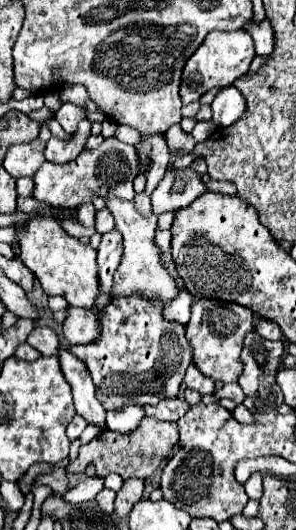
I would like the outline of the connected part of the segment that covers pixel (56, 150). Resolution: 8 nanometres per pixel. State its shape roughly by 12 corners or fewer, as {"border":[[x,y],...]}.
{"border":[[82,120],[70,140],[50,138],[46,160],[70,162],[90,138],[90,120]]}

